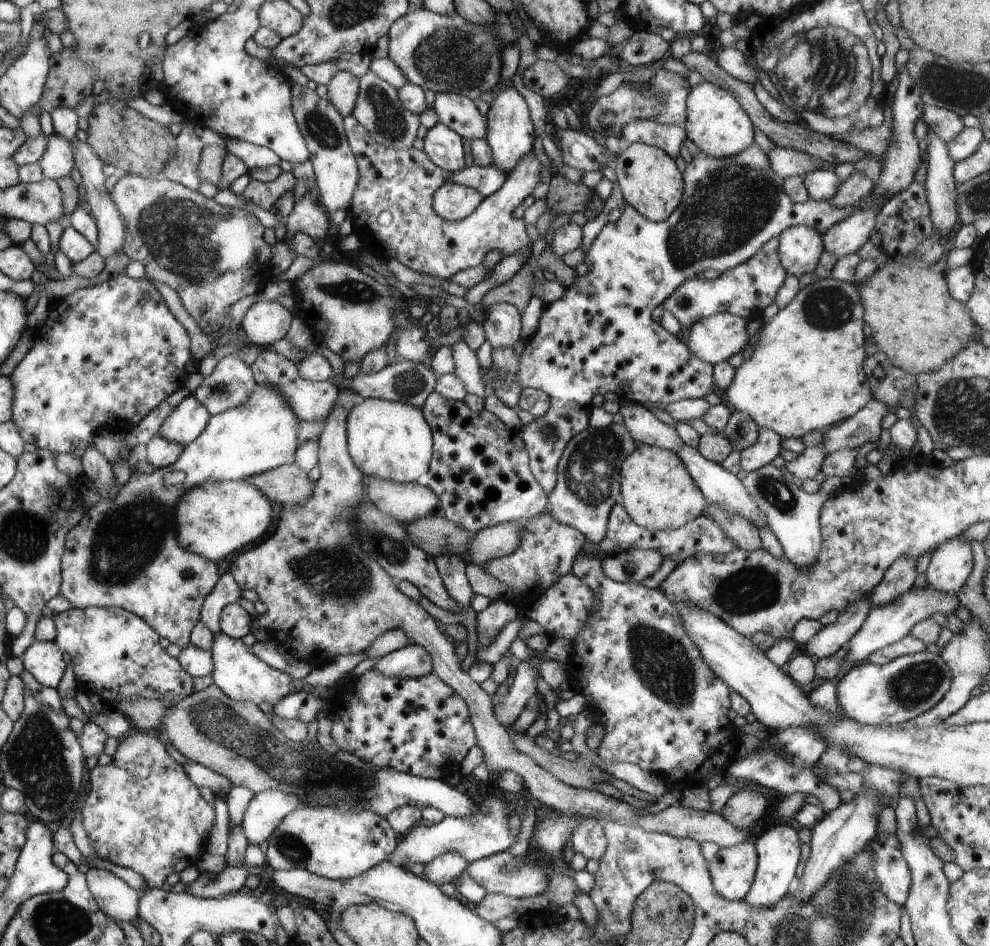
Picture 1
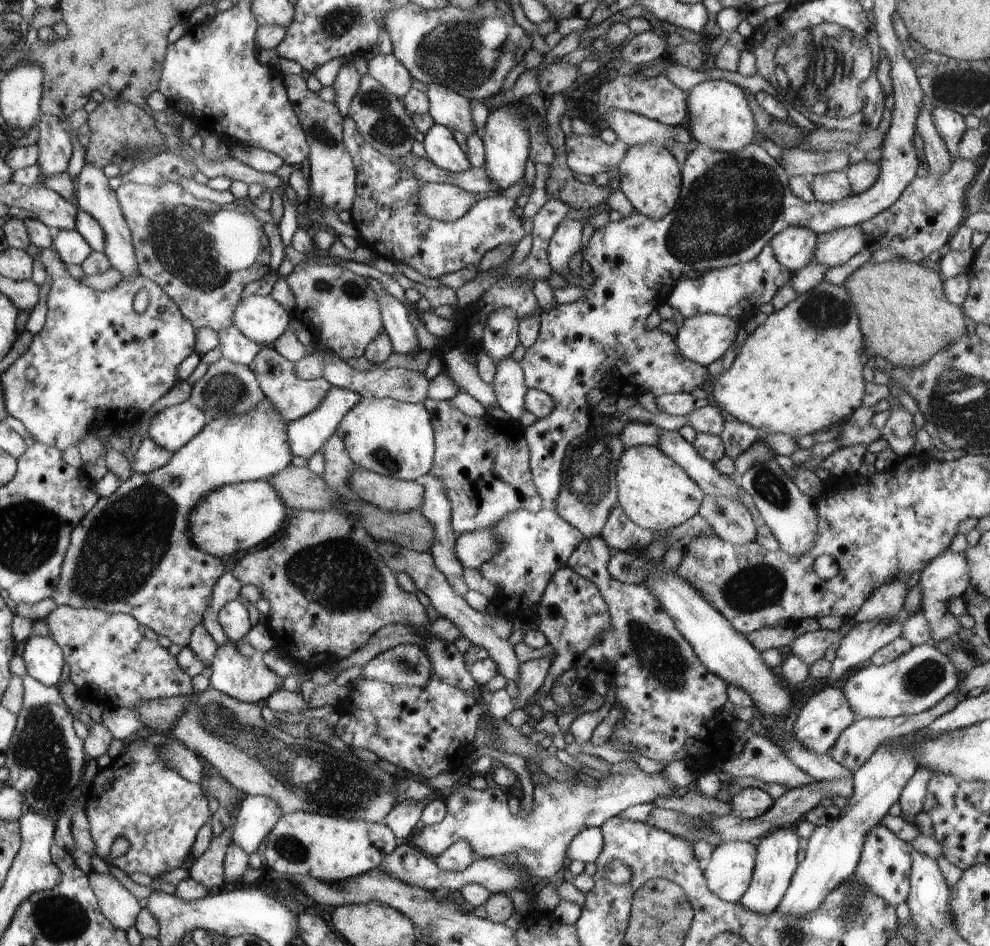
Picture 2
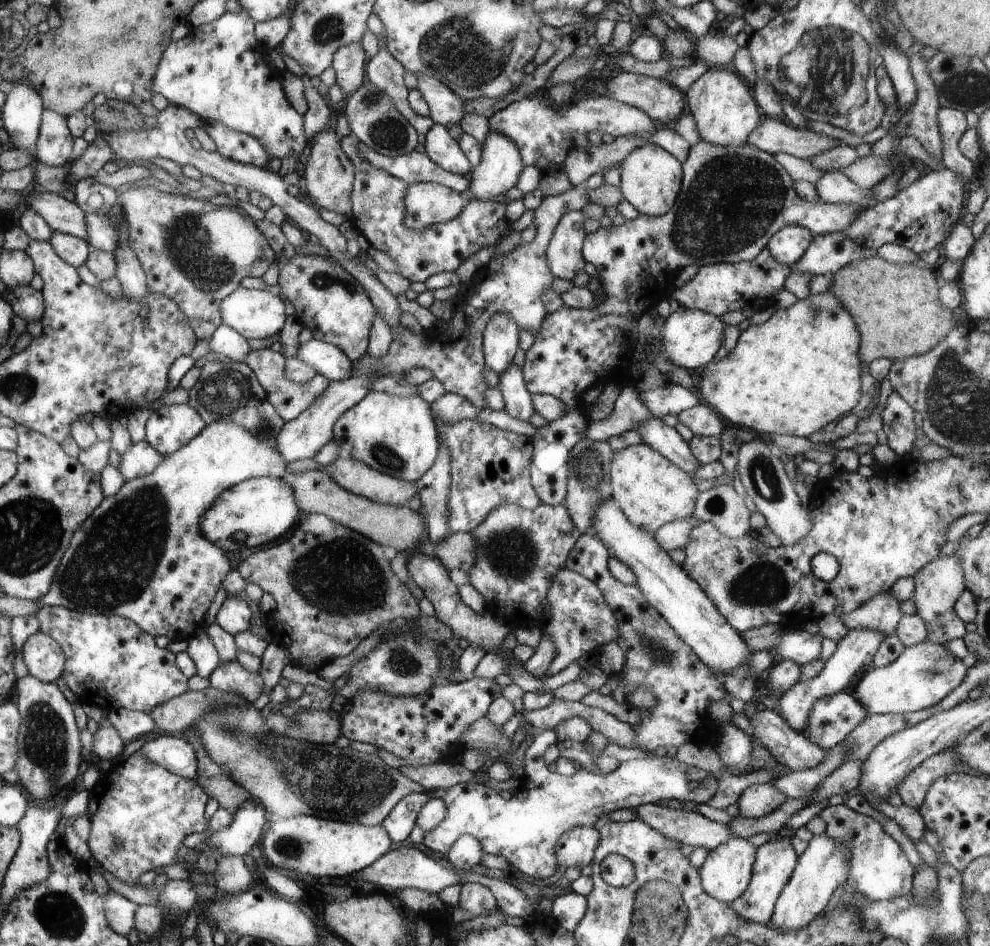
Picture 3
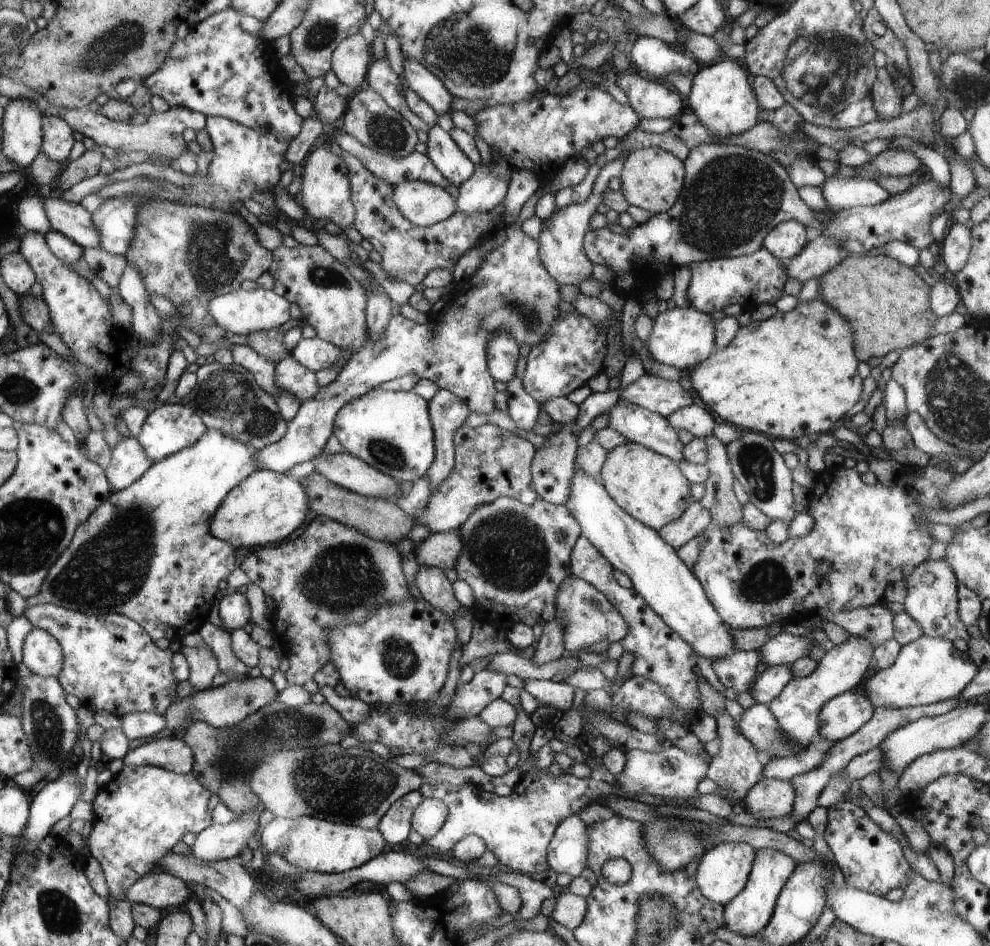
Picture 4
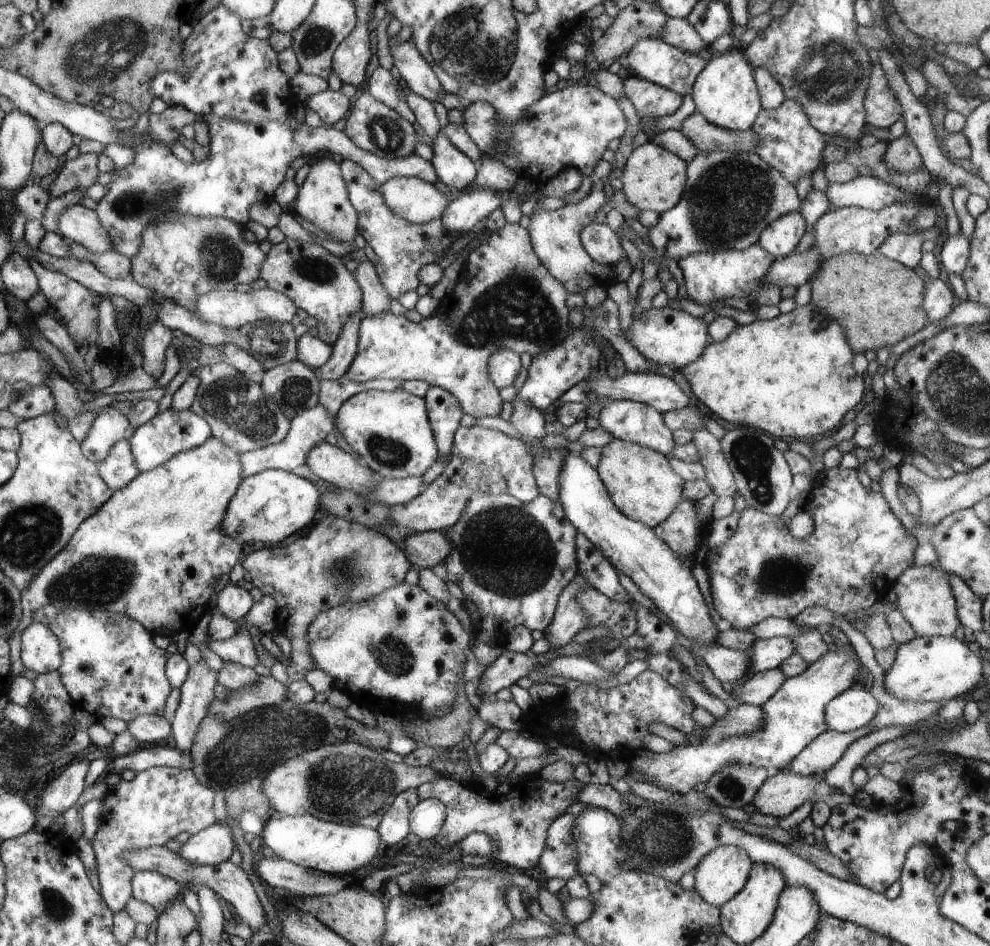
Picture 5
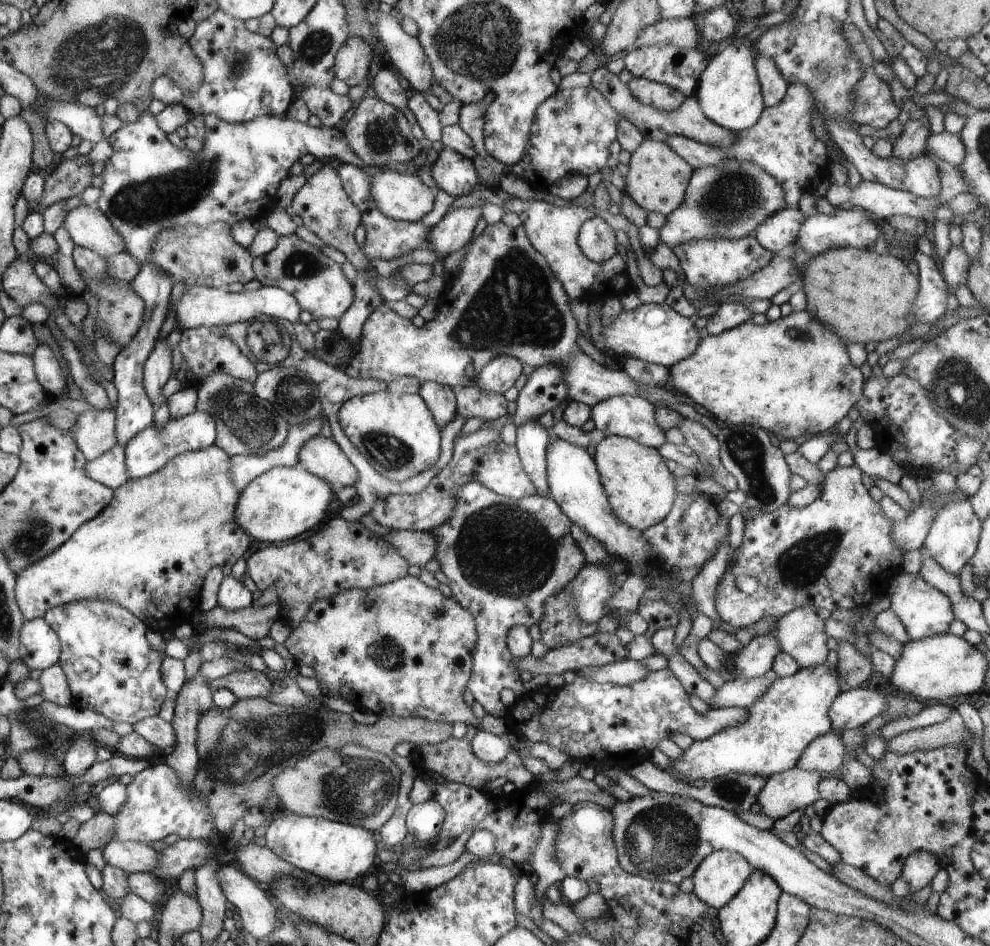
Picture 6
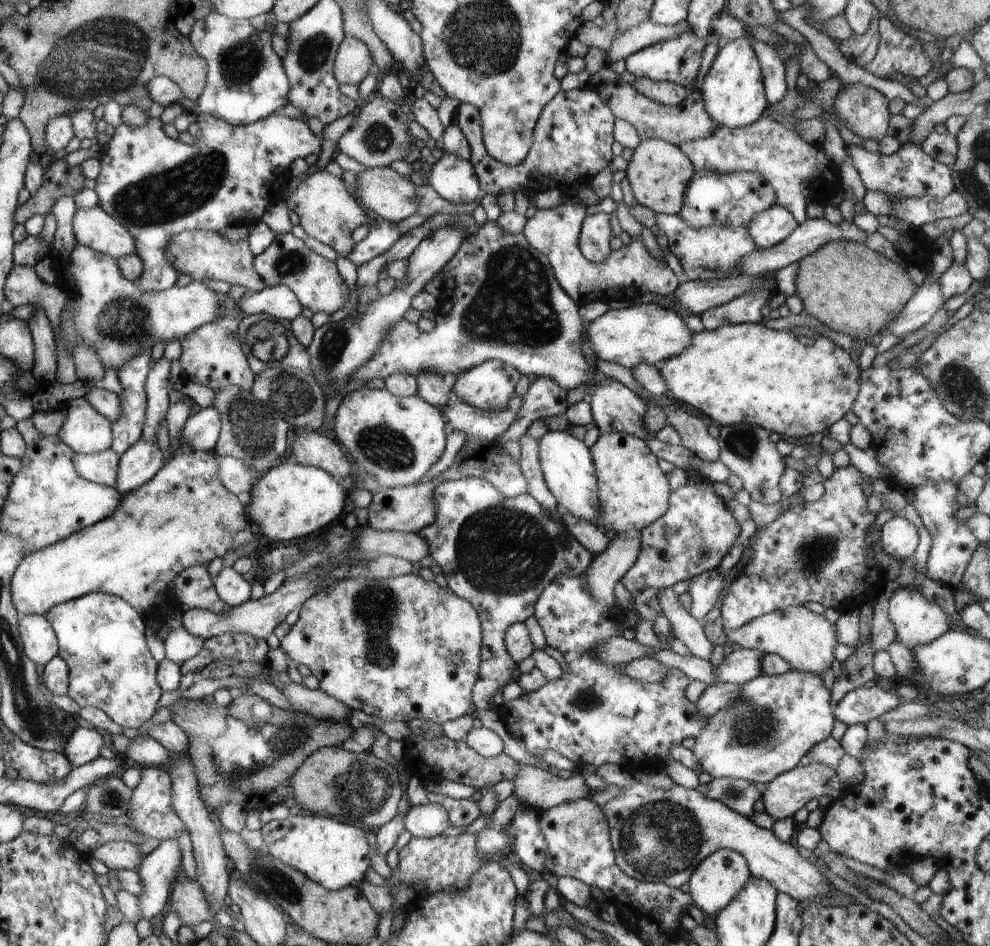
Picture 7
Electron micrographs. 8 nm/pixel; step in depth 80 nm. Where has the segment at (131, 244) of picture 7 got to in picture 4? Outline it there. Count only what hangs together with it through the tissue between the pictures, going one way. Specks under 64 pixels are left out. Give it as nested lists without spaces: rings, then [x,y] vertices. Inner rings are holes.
[[[44,197],[43,207],[52,231],[67,236],[85,249],[99,246],[99,232],[92,215],[80,203]]]

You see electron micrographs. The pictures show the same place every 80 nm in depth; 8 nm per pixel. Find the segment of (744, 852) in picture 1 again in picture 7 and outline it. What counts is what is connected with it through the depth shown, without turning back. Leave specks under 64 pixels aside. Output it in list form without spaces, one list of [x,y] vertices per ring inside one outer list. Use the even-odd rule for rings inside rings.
[[[720,849],[696,865],[687,883],[693,904],[703,910],[704,914],[714,918],[740,892],[740,889],[744,888],[751,877],[749,864],[741,854],[728,849]]]

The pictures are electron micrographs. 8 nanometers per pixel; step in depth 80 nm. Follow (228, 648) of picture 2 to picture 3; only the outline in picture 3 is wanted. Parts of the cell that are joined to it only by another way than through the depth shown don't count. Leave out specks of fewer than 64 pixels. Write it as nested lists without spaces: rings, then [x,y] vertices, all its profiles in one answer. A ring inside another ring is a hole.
[[[238,661],[221,662],[207,678],[209,686],[253,703],[266,693],[258,670],[242,667]]]

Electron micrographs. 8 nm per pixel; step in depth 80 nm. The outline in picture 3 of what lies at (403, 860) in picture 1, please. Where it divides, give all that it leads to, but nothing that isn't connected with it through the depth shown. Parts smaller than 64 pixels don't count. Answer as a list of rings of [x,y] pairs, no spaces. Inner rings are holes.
[[[552,729],[537,730],[535,735],[532,745],[525,750],[525,774],[520,778],[518,794],[510,800],[505,800],[498,791],[486,787],[483,782],[470,781],[457,784],[448,790],[430,791],[434,797],[439,797],[446,803],[447,815],[436,828],[424,835],[421,847],[427,852],[446,854],[460,836],[472,835],[481,842],[484,854],[504,856],[522,874],[536,880],[546,880],[558,872],[559,862],[555,855],[555,848],[561,836],[571,828],[594,827],[602,816],[608,816],[610,812],[619,811],[622,808],[637,809],[642,805],[655,804],[660,800],[679,800],[685,803],[687,801],[702,803],[702,800],[706,800],[706,794],[700,794],[700,796],[692,794],[688,786],[690,781],[686,778],[686,766],[683,762],[679,762],[675,755],[647,753],[644,760],[625,761],[611,773],[593,773],[583,769],[571,777],[565,777],[557,772],[553,773],[544,761],[544,751],[551,744],[557,744],[557,735]]]

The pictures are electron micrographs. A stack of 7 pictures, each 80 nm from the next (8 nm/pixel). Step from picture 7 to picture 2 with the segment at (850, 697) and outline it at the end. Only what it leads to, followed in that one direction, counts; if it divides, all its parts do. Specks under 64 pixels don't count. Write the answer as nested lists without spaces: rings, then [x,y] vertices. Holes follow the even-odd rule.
[[[827,683],[820,686],[820,690],[812,693],[801,705],[797,708],[797,715],[790,721],[790,732],[798,743],[821,755],[834,746],[841,732],[858,720],[857,714],[849,707],[841,687],[836,688]]]

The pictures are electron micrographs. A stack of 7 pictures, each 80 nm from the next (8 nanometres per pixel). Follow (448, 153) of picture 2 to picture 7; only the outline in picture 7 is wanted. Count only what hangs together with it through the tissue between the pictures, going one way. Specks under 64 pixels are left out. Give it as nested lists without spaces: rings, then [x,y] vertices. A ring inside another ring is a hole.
[[[444,152],[424,178],[443,199],[451,203],[472,202],[485,195],[471,161],[450,153]]]

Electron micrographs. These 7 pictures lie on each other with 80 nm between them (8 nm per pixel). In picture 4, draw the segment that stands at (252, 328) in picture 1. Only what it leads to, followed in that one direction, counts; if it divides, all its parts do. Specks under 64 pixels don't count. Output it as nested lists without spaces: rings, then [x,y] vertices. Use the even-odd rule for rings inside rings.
[[[260,286],[250,290],[238,288],[228,294],[217,296],[209,303],[209,311],[217,325],[230,335],[242,334],[245,336],[256,331],[263,333],[272,331],[291,319],[289,310],[290,301],[287,297],[280,296],[273,289],[264,289]]]

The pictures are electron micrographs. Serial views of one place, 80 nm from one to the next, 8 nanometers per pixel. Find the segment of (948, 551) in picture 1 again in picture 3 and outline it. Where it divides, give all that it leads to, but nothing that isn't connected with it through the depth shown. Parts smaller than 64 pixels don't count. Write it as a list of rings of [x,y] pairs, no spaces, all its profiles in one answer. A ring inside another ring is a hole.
[[[956,555],[936,557],[924,565],[914,576],[916,588],[912,600],[916,603],[917,613],[927,626],[927,639],[944,645],[954,638],[963,638],[967,633],[965,622],[955,613],[955,602],[968,590],[962,563]]]

